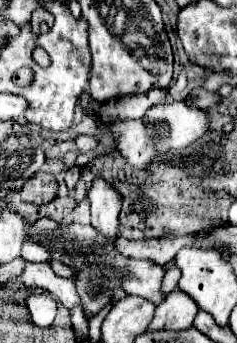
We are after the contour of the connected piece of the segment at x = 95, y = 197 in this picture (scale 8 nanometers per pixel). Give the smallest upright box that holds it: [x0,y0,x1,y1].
[89,178,119,240]

